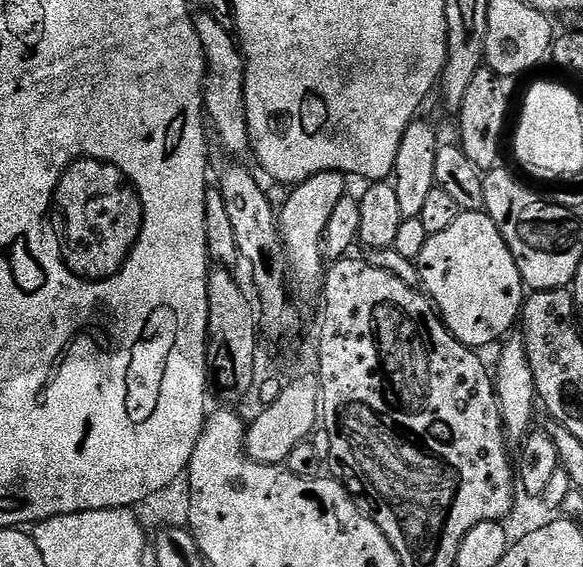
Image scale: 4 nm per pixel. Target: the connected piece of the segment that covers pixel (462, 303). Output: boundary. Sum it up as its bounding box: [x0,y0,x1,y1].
[416,210,524,348]

